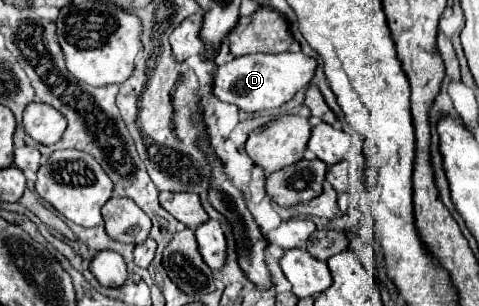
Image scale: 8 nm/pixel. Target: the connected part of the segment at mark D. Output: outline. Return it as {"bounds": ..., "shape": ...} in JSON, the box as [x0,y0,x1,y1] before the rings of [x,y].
{"bounds":[214,52,316,112],"shape":[[[280,52],[280,54],[246,54],[234,58],[216,68],[214,96],[222,102],[234,104],[244,112],[272,110],[288,102],[298,90],[302,90],[316,70],[316,60],[304,52]]]}

